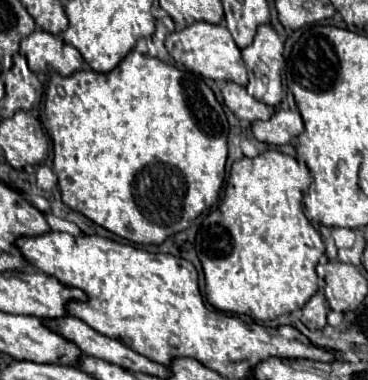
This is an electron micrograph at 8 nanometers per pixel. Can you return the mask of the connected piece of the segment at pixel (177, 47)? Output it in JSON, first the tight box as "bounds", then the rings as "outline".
{"bounds":[165,21,255,95],"outline":[[[197,21],[181,31],[175,31],[167,37],[167,43],[165,43],[167,51],[171,53],[171,57],[185,65],[187,69],[207,77],[207,79],[223,79],[223,81],[235,81],[237,85],[246,87],[247,92],[253,95],[255,91],[255,83],[253,79],[249,77],[249,71],[245,69],[245,63],[243,63],[243,49],[239,49],[235,45],[235,41],[231,39],[231,33],[227,31],[227,27],[223,25],[211,25],[211,23],[205,23],[205,21]]]}

